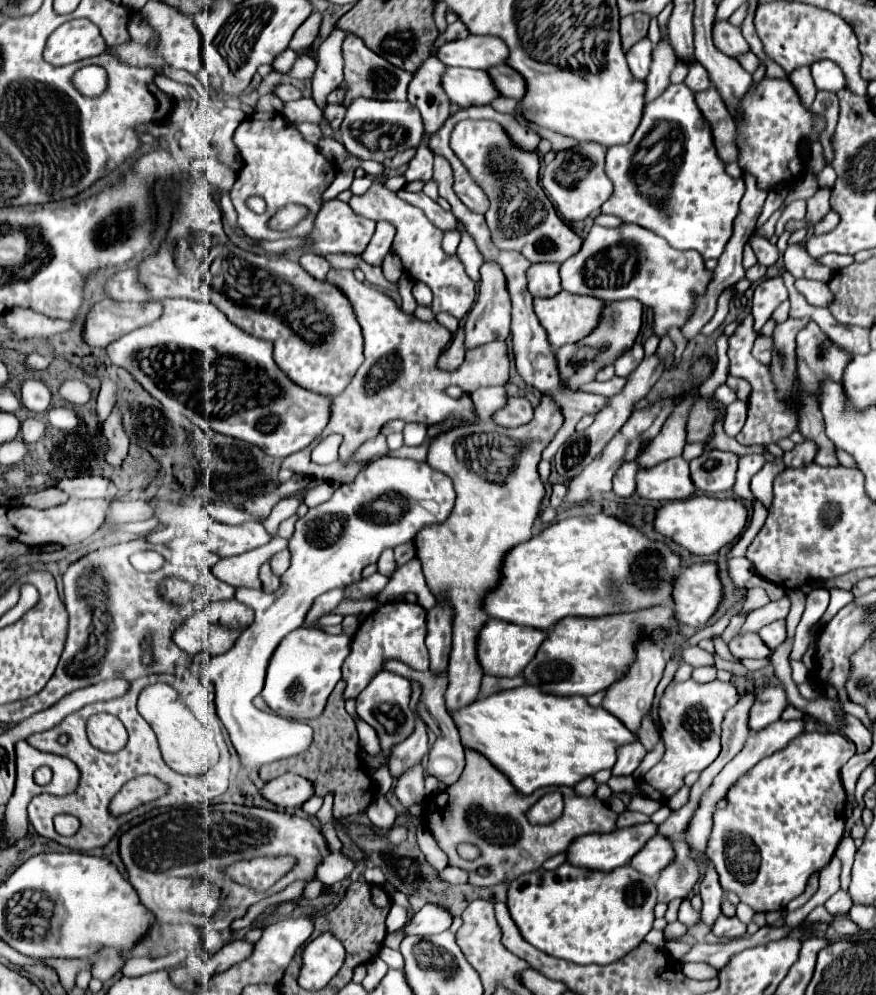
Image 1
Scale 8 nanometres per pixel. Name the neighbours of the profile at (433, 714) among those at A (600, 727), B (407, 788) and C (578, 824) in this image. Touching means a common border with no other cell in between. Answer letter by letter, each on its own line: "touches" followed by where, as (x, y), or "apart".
A: touches (458, 731)
B: touches (423, 768)
C: touches (462, 769)

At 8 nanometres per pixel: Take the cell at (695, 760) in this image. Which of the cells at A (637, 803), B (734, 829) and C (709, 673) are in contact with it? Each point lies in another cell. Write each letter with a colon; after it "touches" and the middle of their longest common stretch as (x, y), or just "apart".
A: touches (652, 798)
B: apart
C: touches (702, 682)

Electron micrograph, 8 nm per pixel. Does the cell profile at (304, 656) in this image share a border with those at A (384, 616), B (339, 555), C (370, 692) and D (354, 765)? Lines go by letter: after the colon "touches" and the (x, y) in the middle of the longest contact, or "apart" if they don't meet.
A: touches (344, 659)
B: touches (273, 654)
C: apart
D: touches (325, 704)

